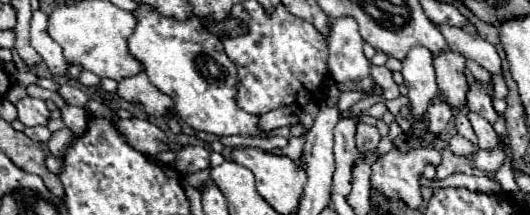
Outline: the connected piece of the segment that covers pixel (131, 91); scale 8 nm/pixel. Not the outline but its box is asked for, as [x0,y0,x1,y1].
[117,72,173,118]

